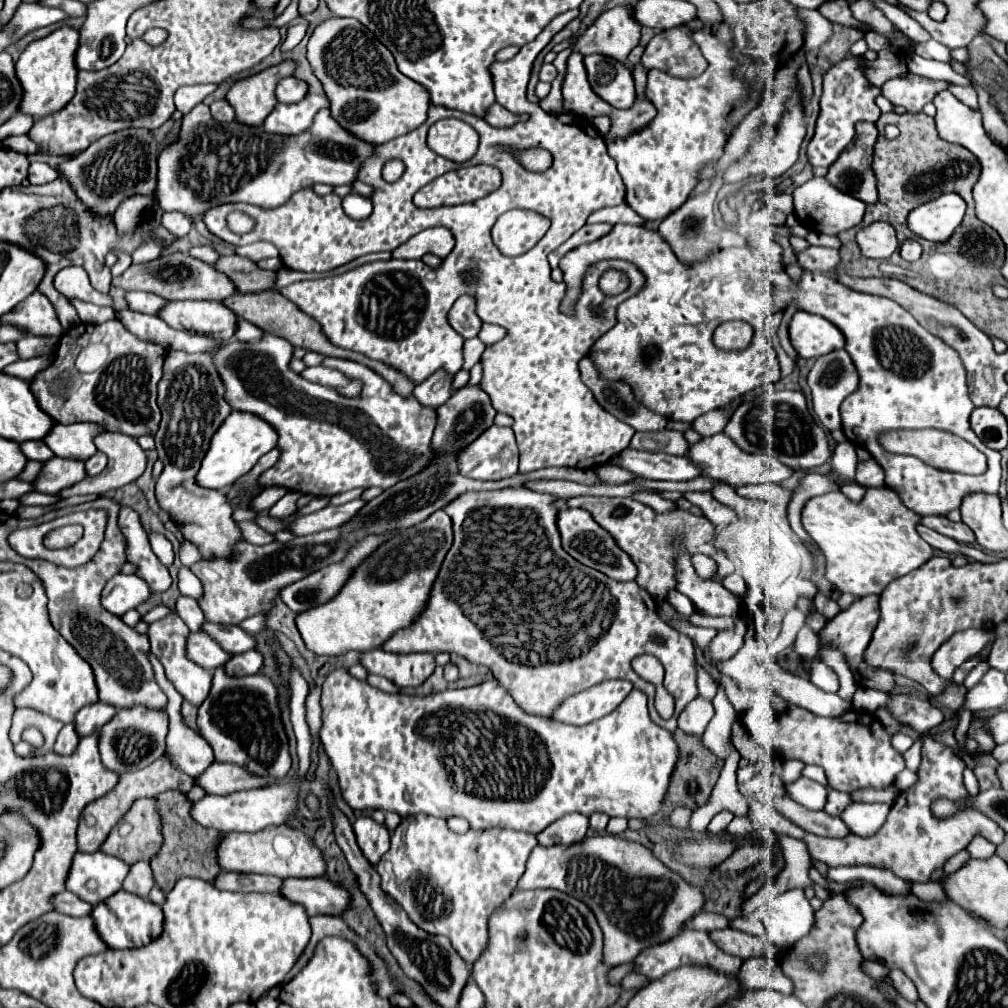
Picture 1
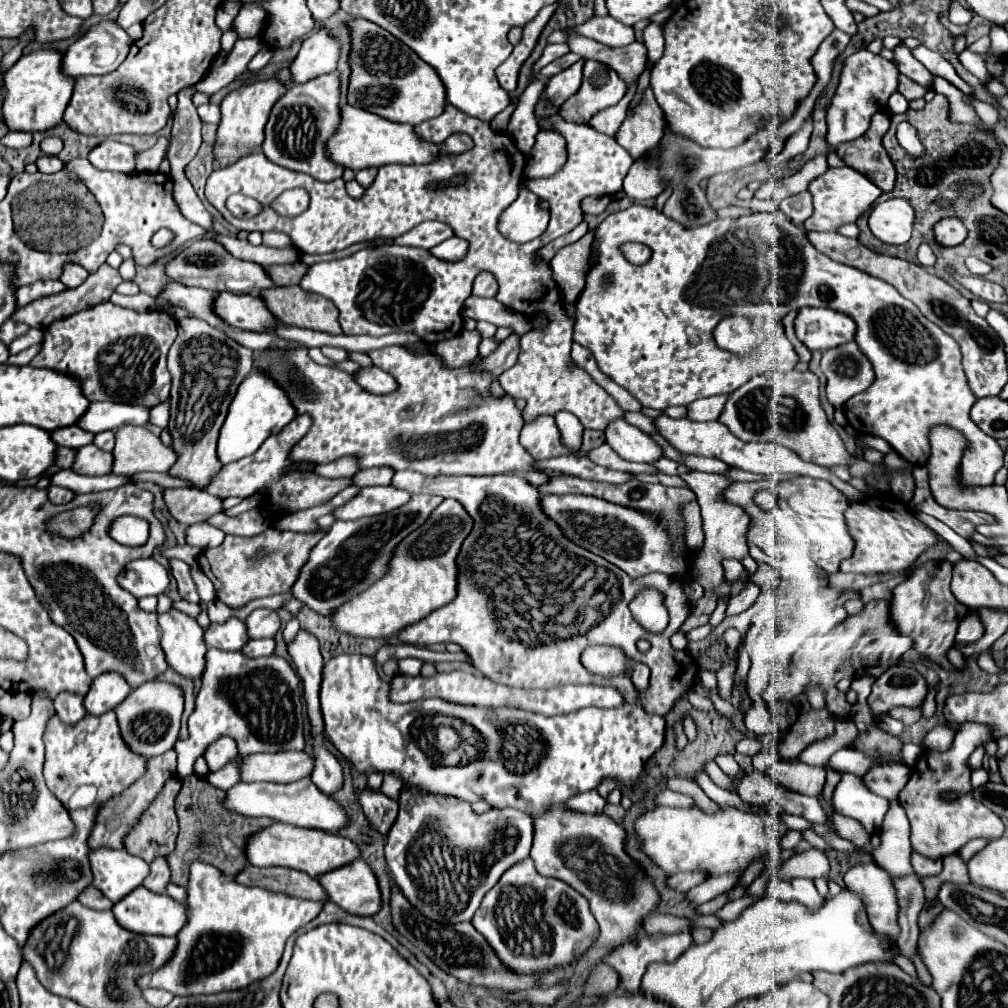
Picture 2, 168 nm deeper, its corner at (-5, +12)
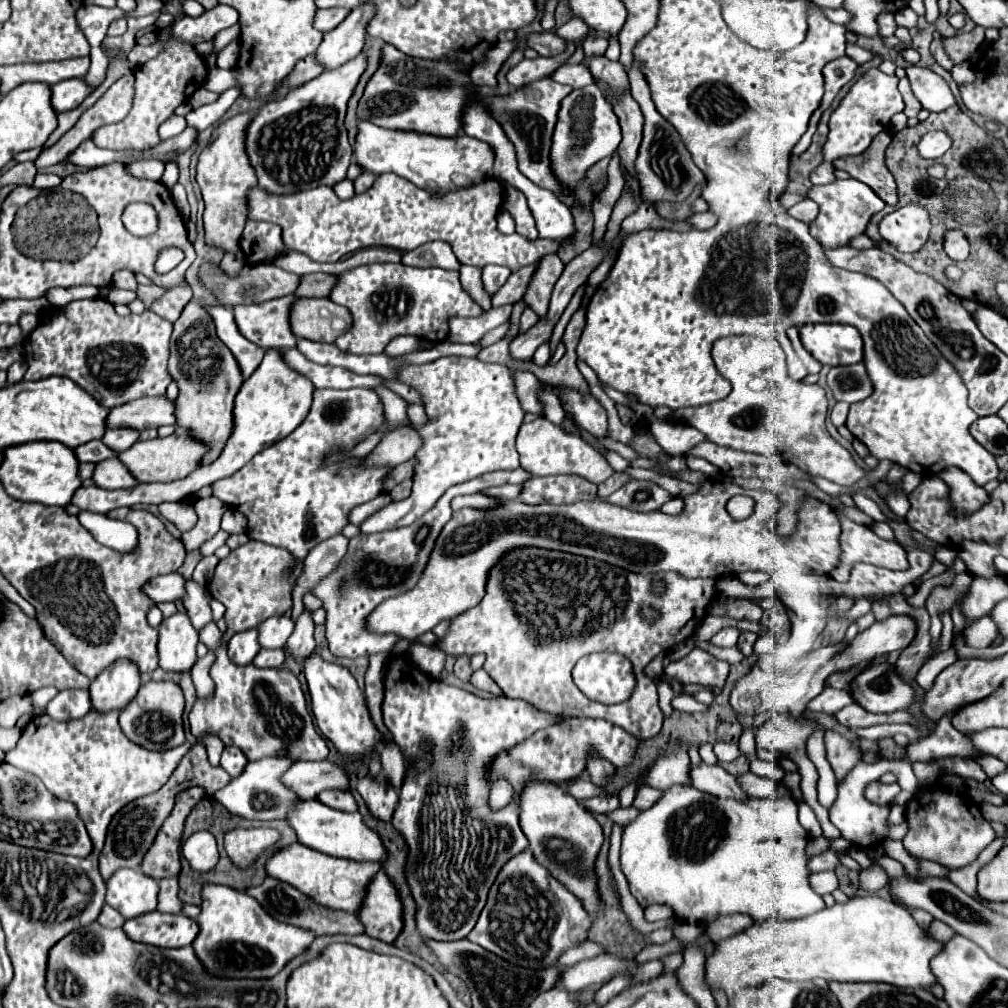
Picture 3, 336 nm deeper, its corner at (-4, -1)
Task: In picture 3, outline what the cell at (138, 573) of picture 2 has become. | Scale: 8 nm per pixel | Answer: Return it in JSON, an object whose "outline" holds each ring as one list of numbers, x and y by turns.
{"outline":[[168,573,168,575,158,575,150,579,142,591,158,605,164,601,176,601,184,595,184,577,180,573]]}

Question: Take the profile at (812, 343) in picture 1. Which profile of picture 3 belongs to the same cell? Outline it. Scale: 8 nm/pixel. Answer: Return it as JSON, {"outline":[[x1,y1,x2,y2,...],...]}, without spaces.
{"outline":[[802,325,800,341,804,349,822,365,836,367,862,361,862,337,852,325]]}

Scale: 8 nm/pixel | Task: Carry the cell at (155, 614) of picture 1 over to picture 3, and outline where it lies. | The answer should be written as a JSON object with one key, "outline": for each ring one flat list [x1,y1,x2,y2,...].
{"outline":[[214,621,200,629,200,641,208,645,208,649,218,649,218,657,210,669,210,677,216,689,210,699,196,699,188,715,192,735,196,739,212,735,218,737,224,745,240,747,248,761,264,757,288,757,292,761,326,759,326,741,314,729,298,677,286,669,232,665,226,657,226,645,220,645,220,635,222,633]]}

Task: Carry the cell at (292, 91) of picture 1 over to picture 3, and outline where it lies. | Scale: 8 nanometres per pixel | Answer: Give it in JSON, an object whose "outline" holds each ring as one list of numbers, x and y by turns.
{"outline":[[362,5,362,9,350,11,340,27,324,33,320,47,314,57,316,63,324,69,338,69,344,63,352,61,364,47,366,25,372,19,372,5]]}

